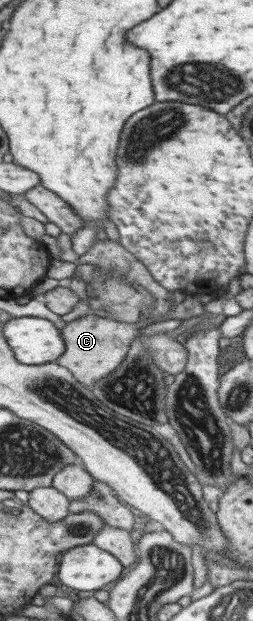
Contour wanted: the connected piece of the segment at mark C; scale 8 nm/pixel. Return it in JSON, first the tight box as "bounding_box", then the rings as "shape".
{"bounding_box":[57,312,144,385],"shape":[[[89,312],[77,320],[68,322],[66,327],[61,330],[66,351],[64,357],[60,357],[57,362],[72,369],[72,373],[76,373],[76,377],[80,377],[80,381],[84,381],[84,385],[92,385],[92,383],[108,377],[123,364],[133,341],[140,336],[140,329],[144,327],[144,323],[132,325]]]}

